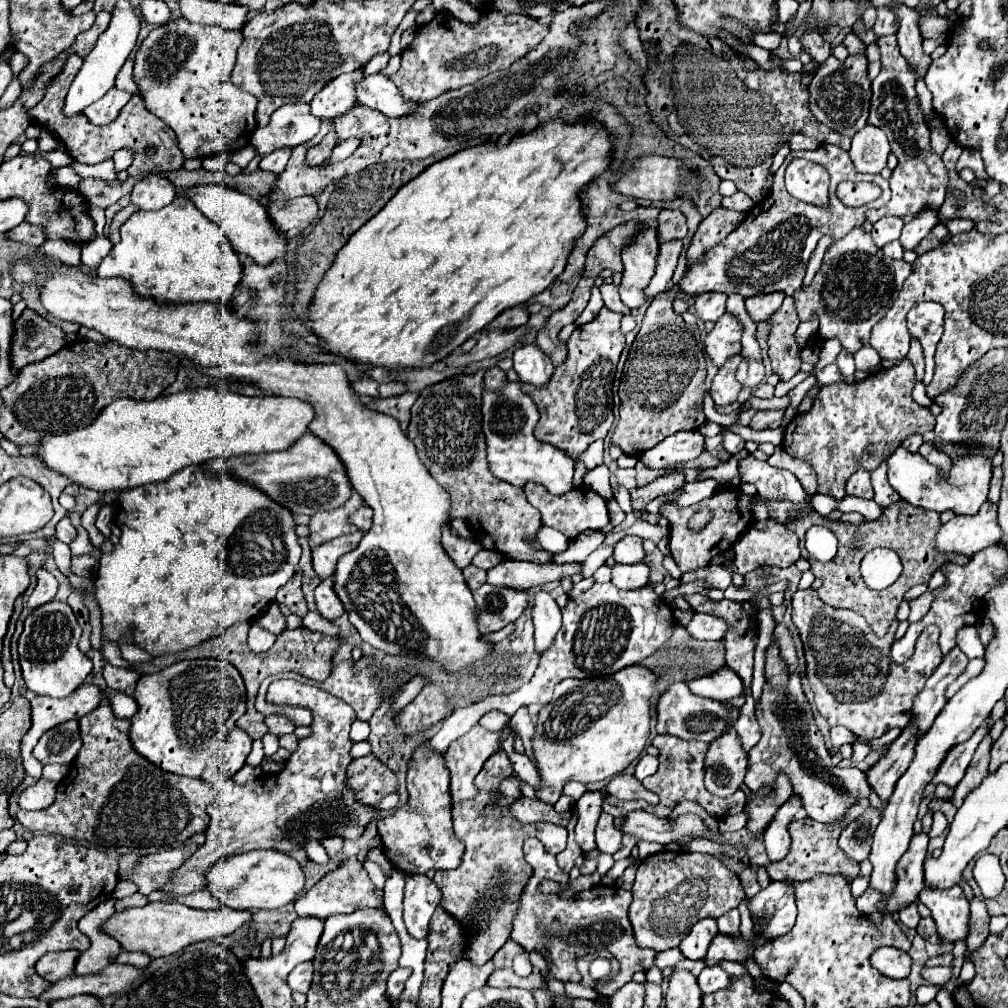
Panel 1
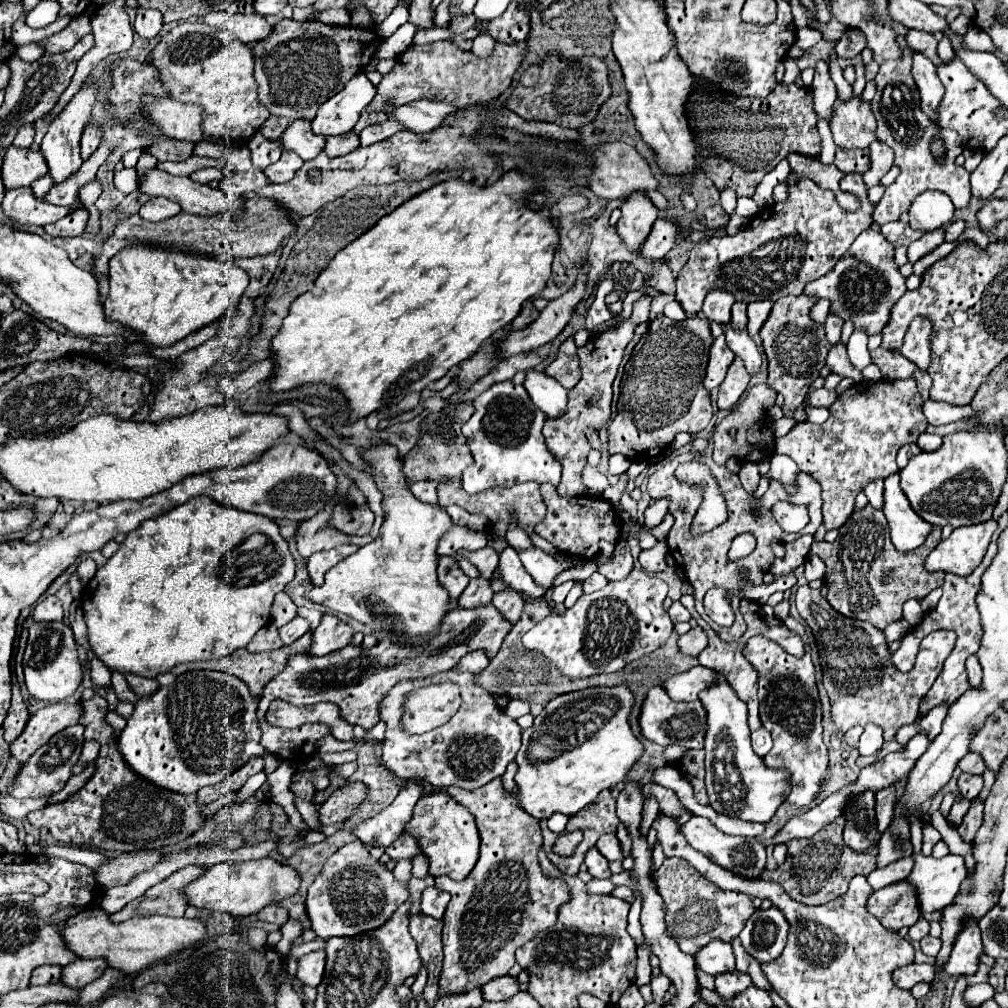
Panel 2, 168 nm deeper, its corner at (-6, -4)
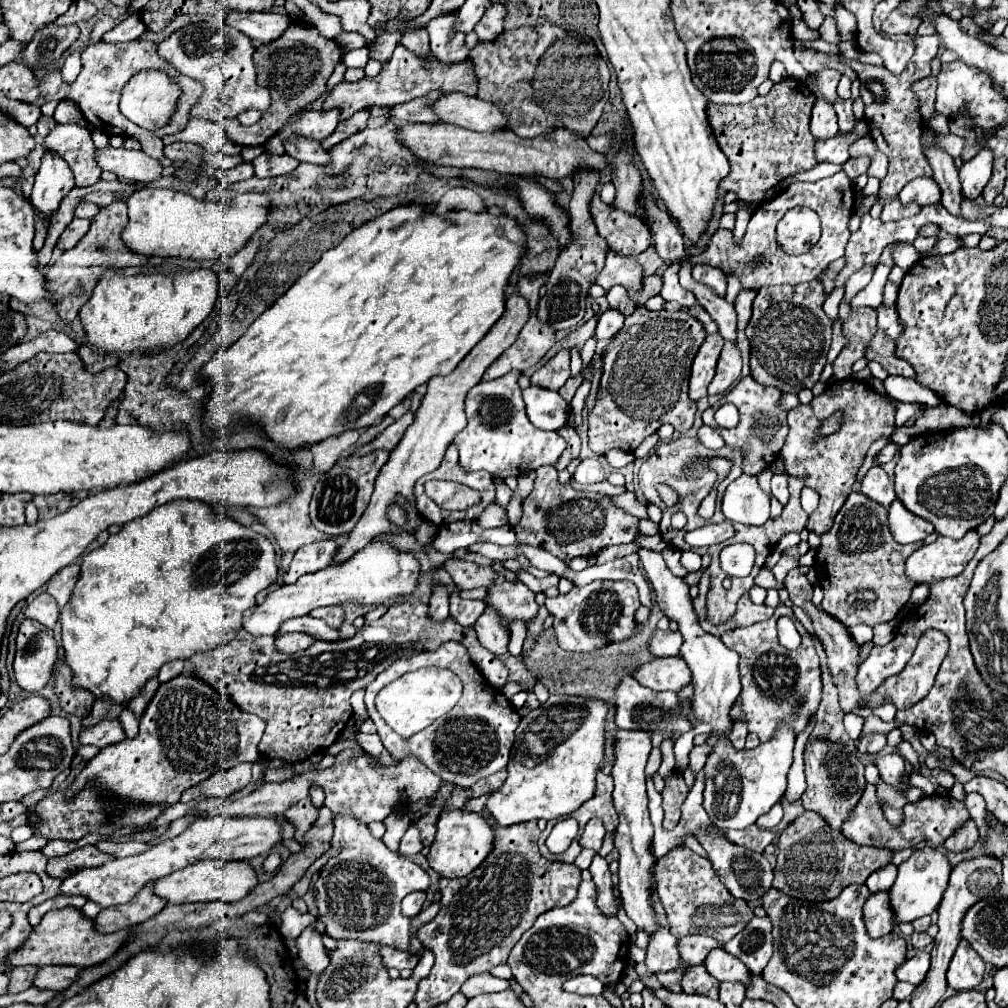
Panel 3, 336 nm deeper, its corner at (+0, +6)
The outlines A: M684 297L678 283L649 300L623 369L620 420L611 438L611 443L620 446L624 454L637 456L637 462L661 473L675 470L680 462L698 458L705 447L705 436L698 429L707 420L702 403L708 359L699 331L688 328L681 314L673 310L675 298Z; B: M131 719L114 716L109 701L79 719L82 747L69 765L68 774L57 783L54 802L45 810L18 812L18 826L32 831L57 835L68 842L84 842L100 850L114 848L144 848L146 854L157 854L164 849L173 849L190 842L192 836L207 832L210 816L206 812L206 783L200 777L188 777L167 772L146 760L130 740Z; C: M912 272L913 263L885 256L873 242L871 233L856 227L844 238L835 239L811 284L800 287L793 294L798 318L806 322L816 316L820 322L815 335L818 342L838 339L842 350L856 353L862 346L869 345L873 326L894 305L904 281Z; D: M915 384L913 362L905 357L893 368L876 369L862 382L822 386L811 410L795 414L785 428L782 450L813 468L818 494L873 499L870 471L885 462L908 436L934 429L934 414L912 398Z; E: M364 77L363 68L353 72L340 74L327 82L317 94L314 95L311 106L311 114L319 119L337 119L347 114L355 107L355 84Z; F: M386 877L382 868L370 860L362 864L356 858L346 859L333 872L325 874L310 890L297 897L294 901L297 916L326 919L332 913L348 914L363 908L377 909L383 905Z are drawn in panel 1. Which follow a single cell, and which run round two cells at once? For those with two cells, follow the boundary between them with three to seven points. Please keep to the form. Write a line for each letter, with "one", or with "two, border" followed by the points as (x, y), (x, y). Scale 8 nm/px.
A: two, border (697, 430), (675, 431), (645, 449), (637, 457)
B: one
C: one
D: two, border (869, 471), (857, 469), (845, 481), (844, 490), (846, 495)
E: one
F: two, border (363, 864), (373, 886), (377, 890), (382, 891)

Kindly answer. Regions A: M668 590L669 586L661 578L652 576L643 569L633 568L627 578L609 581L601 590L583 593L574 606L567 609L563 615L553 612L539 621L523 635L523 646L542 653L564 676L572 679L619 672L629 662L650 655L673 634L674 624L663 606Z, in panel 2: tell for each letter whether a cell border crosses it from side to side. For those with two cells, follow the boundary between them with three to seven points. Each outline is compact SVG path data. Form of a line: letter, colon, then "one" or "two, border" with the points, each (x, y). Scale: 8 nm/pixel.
A: one

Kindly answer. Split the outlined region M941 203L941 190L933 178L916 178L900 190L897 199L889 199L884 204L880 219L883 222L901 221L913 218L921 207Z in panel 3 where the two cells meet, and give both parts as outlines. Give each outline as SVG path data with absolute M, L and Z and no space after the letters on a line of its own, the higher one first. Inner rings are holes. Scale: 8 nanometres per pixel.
M916 178L900 190L897 199L903 205L916 203L921 207L941 203L941 190L933 178Z
M889 199L883 205L880 219L883 222L901 221L901 219L913 218L921 211L921 206L916 203L908 203L903 205L899 199Z

